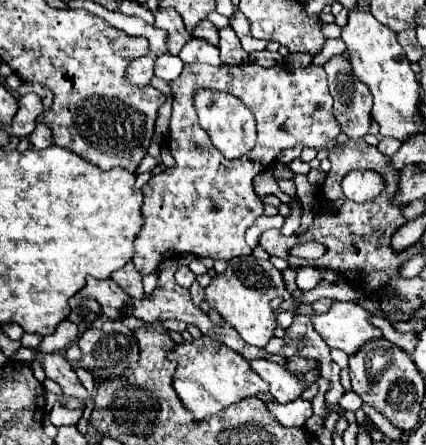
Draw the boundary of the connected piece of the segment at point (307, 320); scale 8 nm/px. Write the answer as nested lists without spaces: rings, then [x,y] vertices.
[[[296,315],[293,323],[287,327],[285,337],[283,339],[273,337],[263,349],[269,351],[269,353],[285,355],[285,357],[317,359],[323,365],[323,377],[333,383],[333,389],[325,395],[325,409],[327,409],[327,413],[323,415],[323,419],[327,419],[329,413],[331,413],[331,405],[335,405],[341,399],[341,383],[339,383],[341,367],[331,359],[329,347],[315,333],[315,329],[311,325],[311,317]]]

